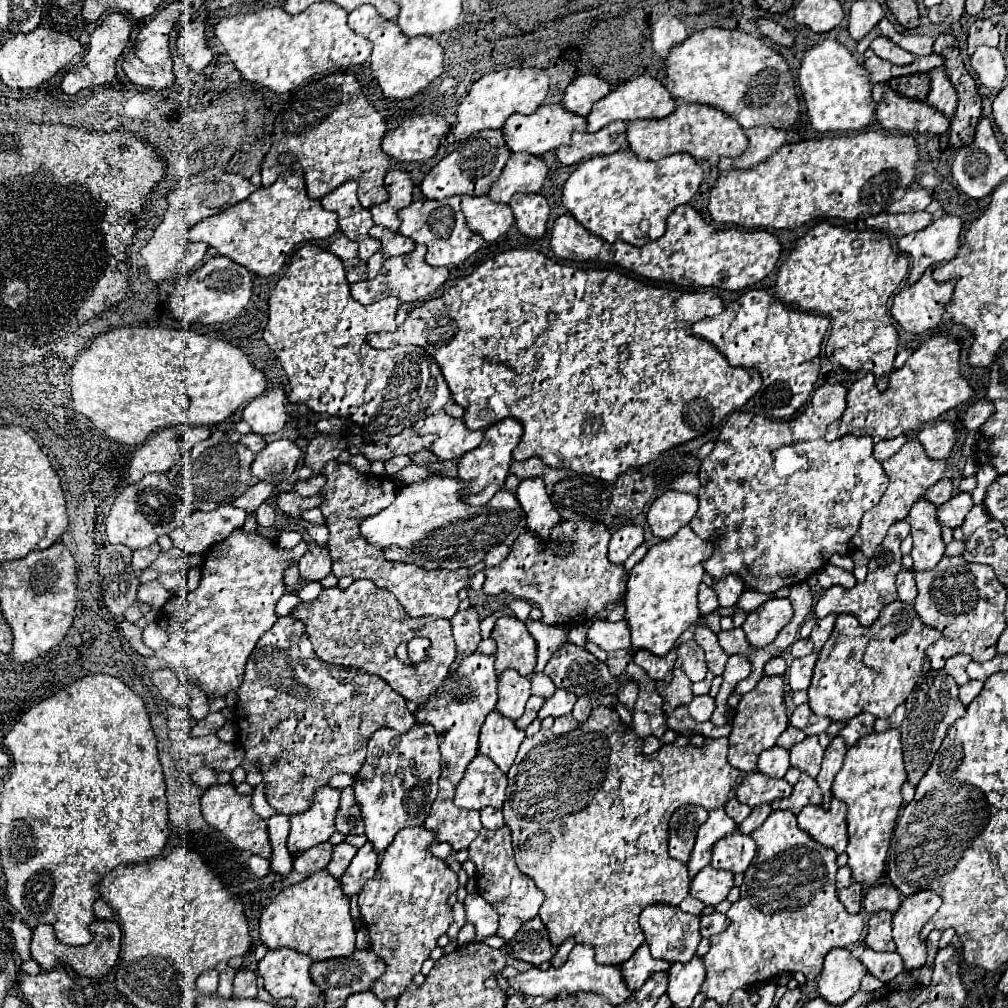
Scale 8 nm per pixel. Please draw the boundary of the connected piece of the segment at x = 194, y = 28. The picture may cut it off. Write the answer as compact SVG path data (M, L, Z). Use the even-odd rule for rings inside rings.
M206 21L188 23L178 37L178 49L182 61L196 73L200 73L210 61L212 51L206 45Z

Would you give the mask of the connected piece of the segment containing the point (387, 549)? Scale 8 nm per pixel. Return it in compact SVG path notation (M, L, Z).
M428 475L418 483L404 485L398 489L390 507L360 523L360 533L370 545L380 547L388 561L416 563L422 569L454 571L480 563L490 547L498 543L510 547L516 537L526 531L526 515L510 491L502 489L488 505L472 507L458 497L460 489L464 489L460 479L442 475Z

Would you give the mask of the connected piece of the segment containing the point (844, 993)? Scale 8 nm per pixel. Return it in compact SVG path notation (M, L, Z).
M832 949L818 979L818 993L828 1003L842 1005L860 989L864 975L866 967L850 949Z

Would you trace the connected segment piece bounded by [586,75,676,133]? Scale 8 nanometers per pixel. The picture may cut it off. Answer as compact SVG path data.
M642 75L642 77L636 77L628 83L622 83L618 85L616 89L612 89L604 99L600 99L598 103L594 103L590 115L586 117L588 119L588 133L594 133L594 131L600 131L604 125L608 125L610 121L634 121L634 119L660 119L660 117L666 117L670 115L672 111L676 109L676 101L674 97L668 93L668 89L654 77L650 75Z

